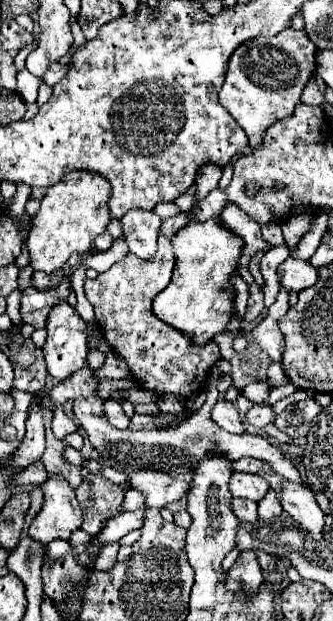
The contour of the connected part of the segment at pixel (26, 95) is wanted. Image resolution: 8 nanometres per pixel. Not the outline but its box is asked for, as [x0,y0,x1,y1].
[16,70,42,102]

